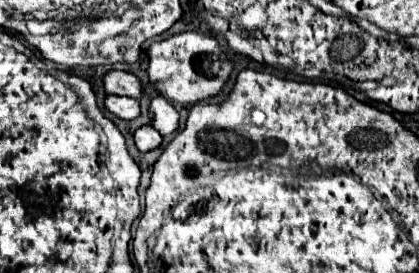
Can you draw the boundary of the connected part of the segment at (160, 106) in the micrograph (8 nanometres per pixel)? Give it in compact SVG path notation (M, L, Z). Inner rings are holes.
M162 96L154 98L150 104L150 114L152 114L152 126L162 132L162 136L174 134L178 130L178 112L176 108Z

